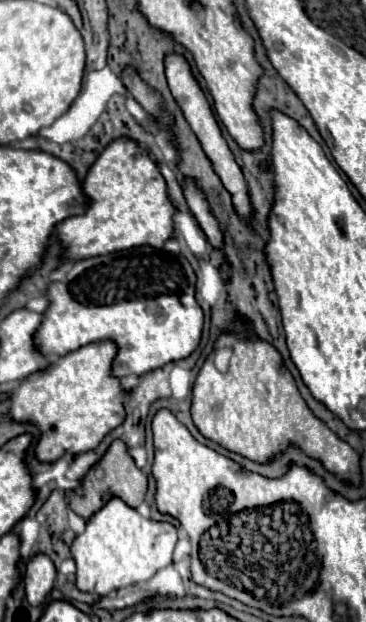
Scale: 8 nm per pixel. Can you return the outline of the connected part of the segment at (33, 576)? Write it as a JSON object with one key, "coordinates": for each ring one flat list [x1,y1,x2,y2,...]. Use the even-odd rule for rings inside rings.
{"coordinates":[[36,554,26,564,24,574,24,588,26,588,26,600,32,606,40,606,48,592,52,590,56,580,56,568,52,560,46,554]]}

